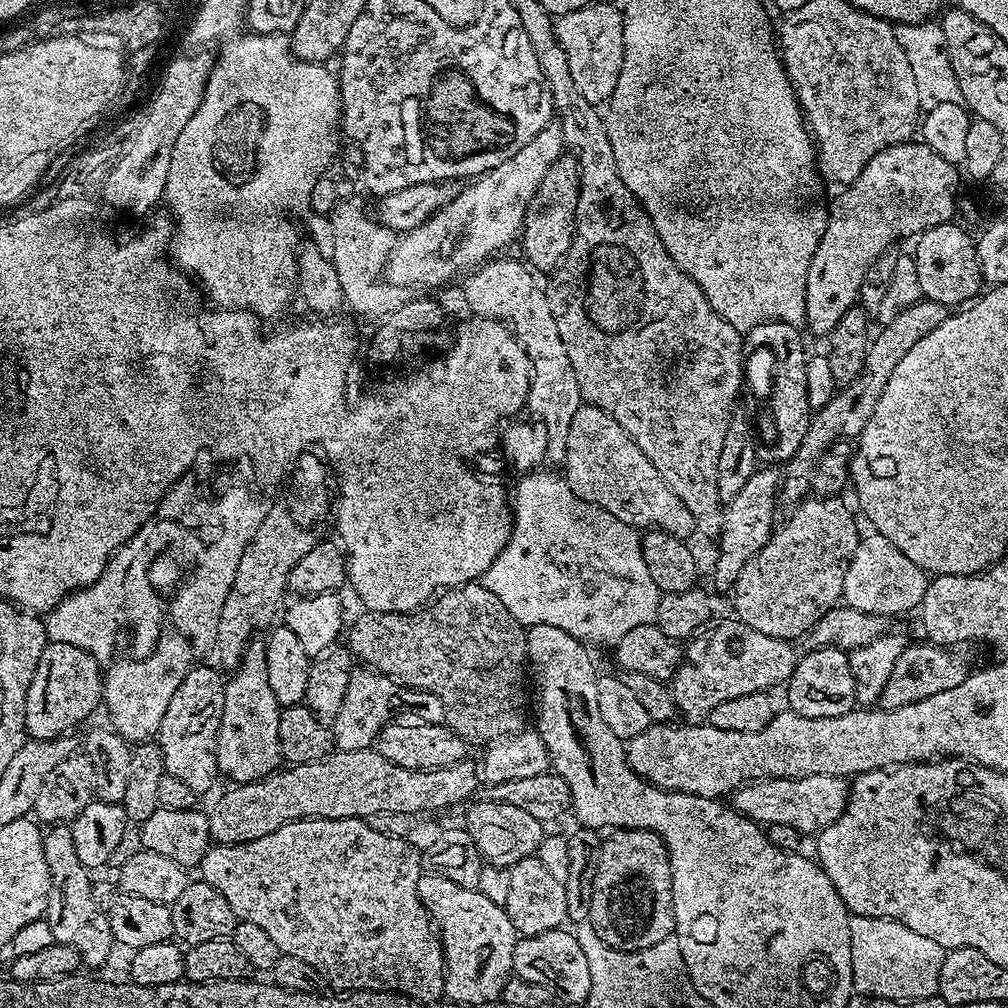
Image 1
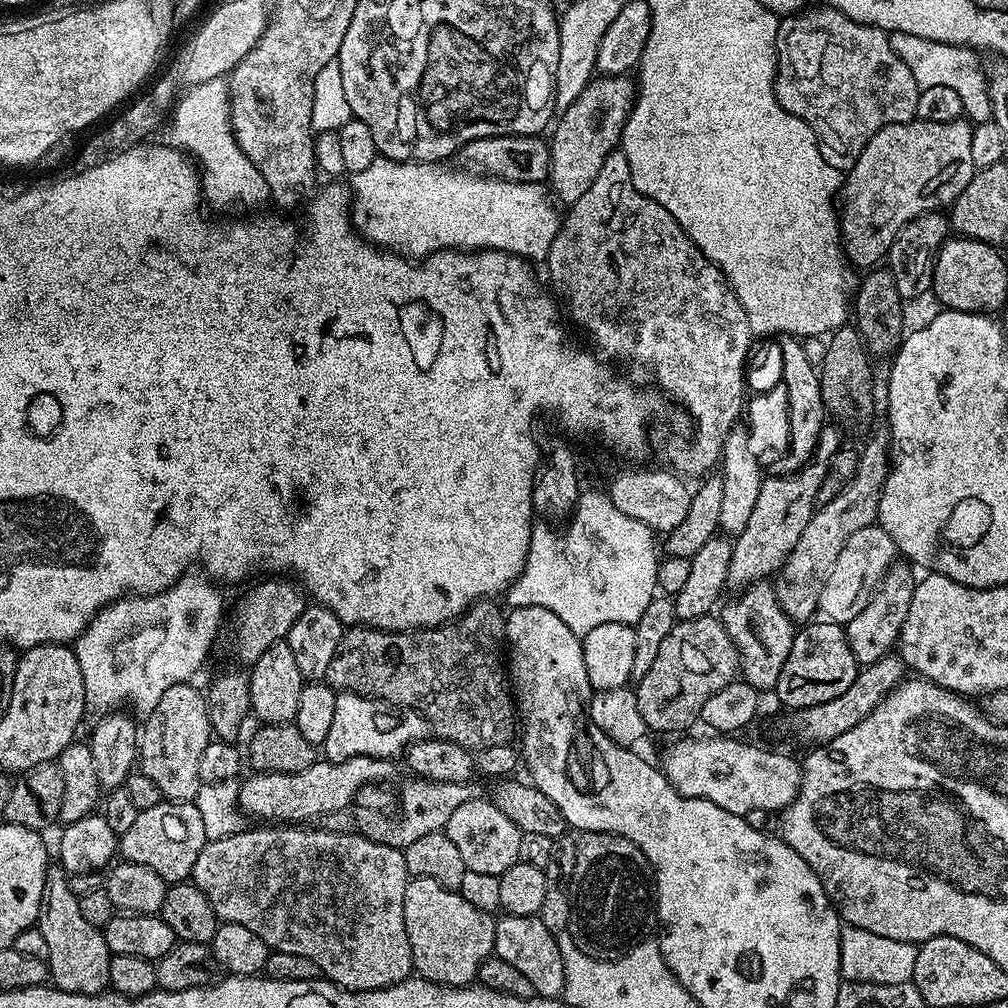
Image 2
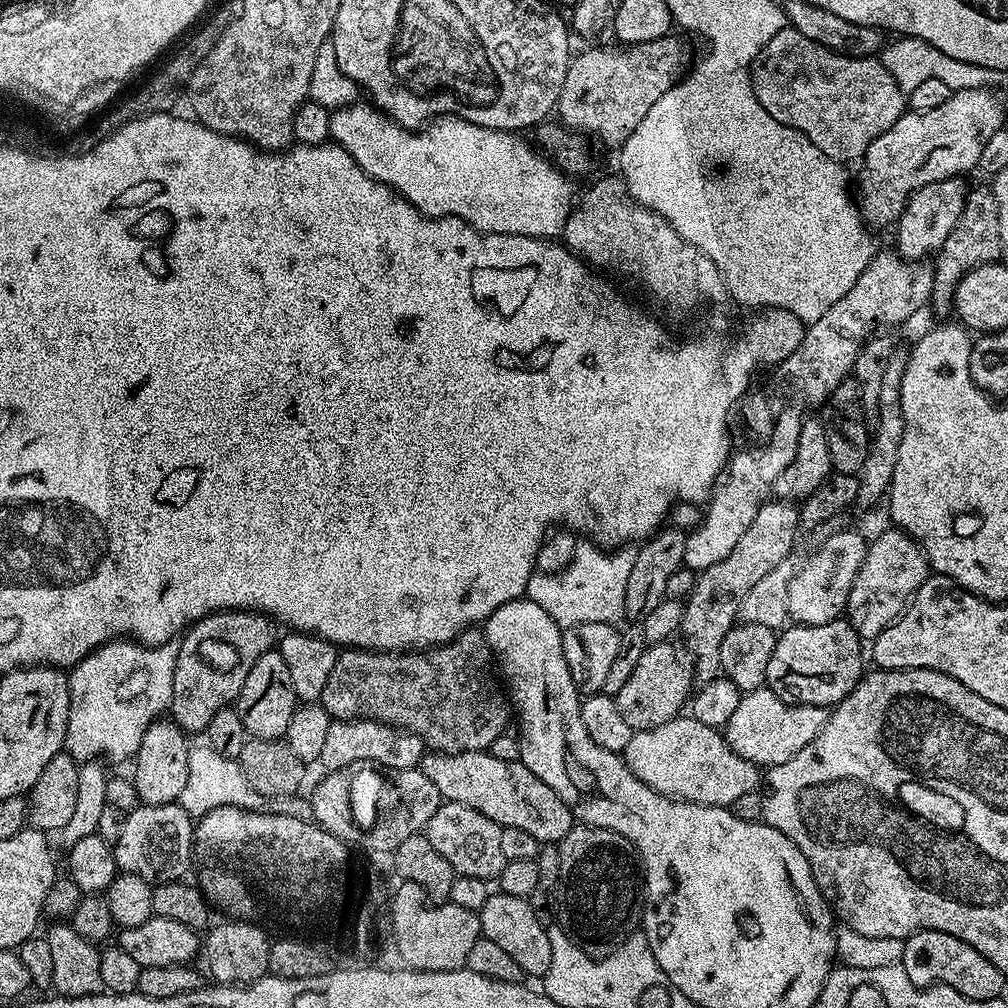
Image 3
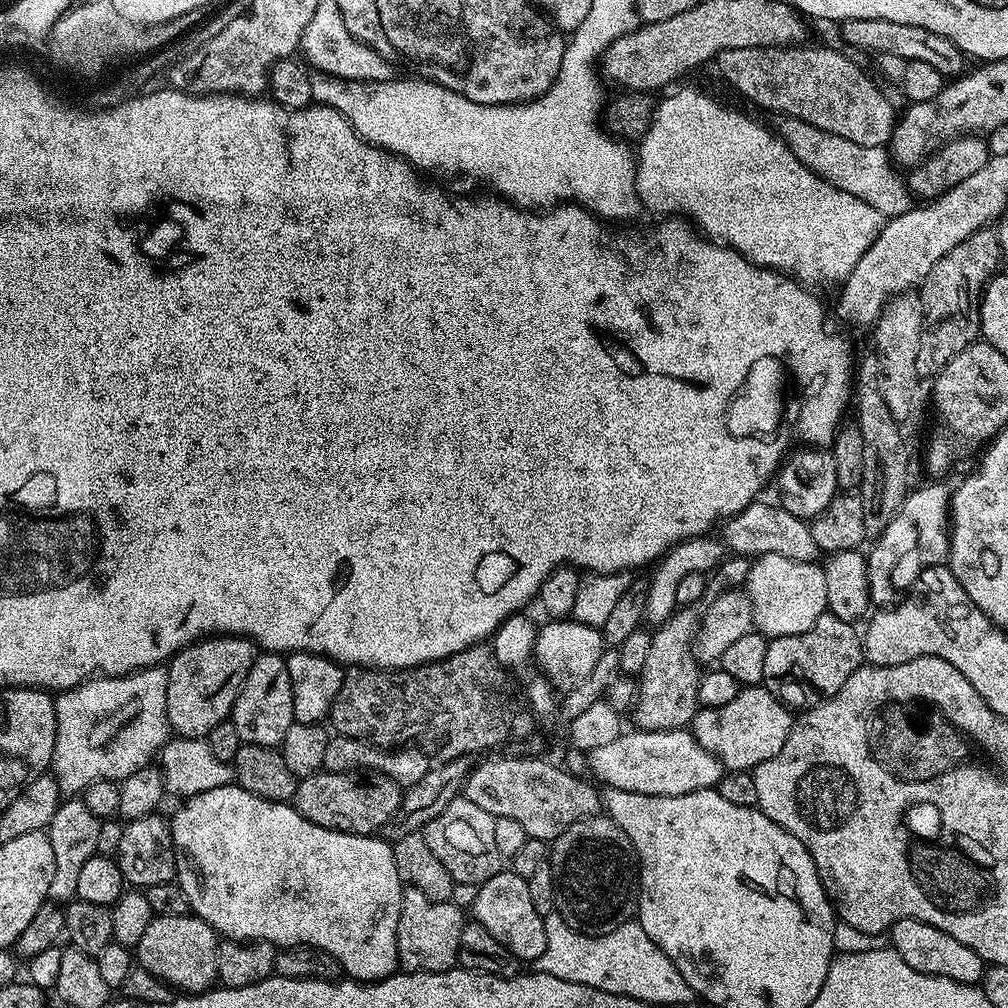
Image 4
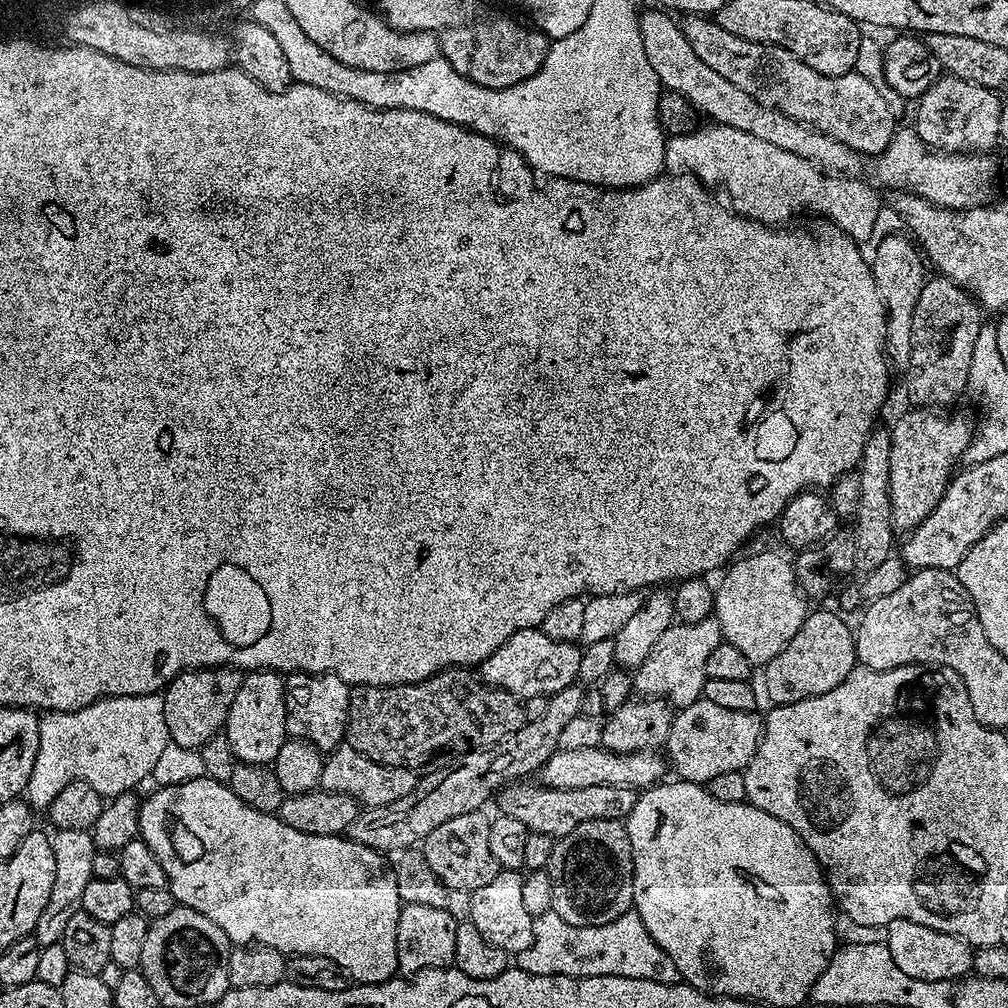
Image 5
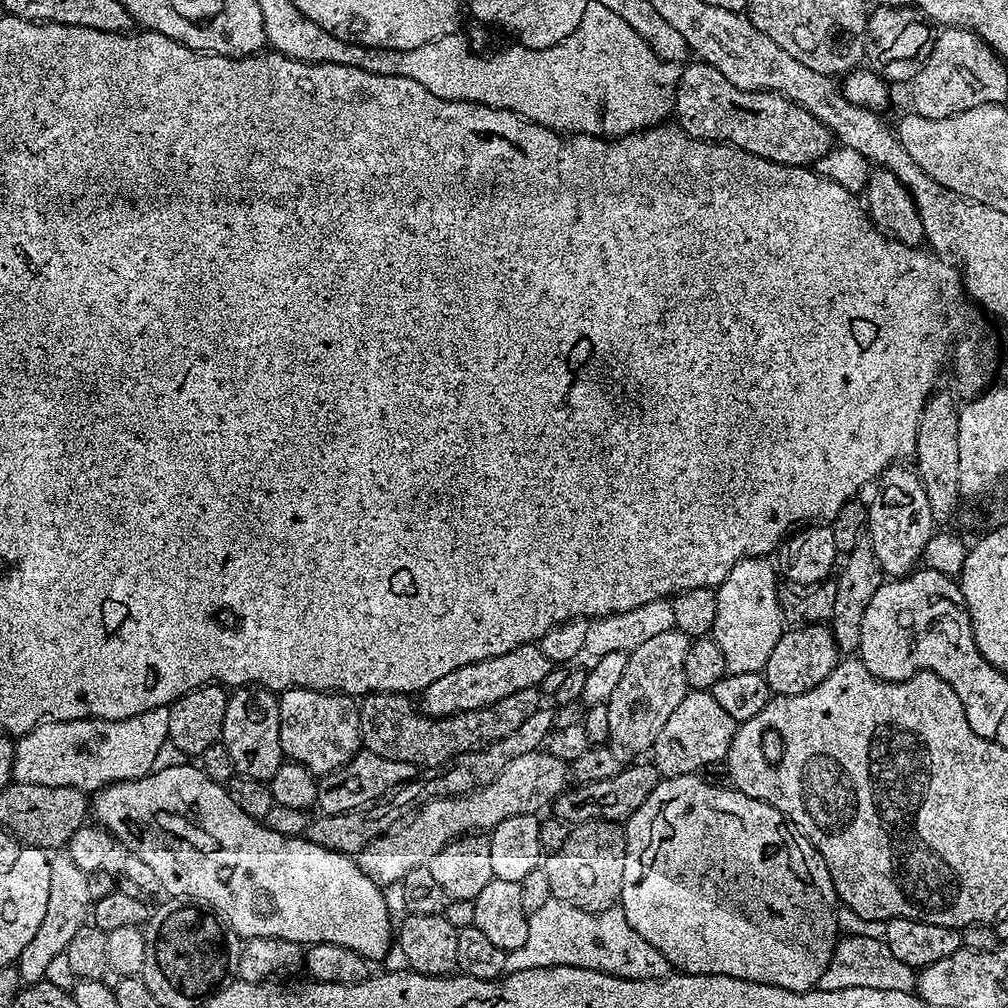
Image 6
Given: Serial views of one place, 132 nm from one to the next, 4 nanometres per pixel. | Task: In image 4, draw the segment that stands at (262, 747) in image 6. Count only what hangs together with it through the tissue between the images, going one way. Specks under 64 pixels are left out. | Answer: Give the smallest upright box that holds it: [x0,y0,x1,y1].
[232,651,294,748]

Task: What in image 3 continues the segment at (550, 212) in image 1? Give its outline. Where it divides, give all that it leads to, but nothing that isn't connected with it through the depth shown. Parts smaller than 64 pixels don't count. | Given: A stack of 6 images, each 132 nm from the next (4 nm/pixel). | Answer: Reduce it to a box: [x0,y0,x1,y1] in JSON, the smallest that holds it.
[555,34,690,150]

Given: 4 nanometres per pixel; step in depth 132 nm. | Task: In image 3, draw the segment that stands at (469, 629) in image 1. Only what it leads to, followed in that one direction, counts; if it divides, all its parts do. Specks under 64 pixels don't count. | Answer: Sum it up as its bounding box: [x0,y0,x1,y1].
[318,630,510,752]

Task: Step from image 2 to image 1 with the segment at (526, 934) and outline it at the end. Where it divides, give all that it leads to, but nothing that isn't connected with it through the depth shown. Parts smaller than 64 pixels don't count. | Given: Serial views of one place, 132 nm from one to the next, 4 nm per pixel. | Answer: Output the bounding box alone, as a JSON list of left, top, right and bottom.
[510,927,589,1004]

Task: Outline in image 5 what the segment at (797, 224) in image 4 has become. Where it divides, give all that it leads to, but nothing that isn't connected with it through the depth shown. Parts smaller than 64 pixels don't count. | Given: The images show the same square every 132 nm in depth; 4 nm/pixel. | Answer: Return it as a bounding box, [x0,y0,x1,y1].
[664,122,880,238]

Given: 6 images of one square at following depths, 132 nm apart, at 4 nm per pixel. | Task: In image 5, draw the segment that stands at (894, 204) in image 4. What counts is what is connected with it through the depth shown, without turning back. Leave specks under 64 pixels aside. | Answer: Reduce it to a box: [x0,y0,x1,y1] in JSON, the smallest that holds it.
[640,6,996,208]

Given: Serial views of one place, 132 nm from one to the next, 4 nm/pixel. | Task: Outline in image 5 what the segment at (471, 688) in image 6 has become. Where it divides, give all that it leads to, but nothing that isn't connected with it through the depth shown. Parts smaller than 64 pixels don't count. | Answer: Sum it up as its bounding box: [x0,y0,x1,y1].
[478,627,580,701]

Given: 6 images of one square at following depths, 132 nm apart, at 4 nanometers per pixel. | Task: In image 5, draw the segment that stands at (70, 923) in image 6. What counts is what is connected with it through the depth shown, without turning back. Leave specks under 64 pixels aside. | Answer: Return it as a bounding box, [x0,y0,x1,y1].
[34,828,98,946]

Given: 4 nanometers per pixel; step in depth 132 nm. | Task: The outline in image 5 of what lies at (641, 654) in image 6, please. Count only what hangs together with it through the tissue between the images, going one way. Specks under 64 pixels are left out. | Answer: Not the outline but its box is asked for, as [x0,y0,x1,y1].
[633,618,721,710]

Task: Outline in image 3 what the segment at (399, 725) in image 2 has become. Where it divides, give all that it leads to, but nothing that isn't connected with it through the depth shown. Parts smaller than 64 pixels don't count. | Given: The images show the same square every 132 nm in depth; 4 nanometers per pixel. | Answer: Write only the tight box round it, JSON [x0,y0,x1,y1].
[319,720,426,773]

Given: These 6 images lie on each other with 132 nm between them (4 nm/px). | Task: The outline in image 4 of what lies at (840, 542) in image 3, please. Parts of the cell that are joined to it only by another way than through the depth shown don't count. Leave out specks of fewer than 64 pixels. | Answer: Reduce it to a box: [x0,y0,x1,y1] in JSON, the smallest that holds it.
[746,554,828,638]

